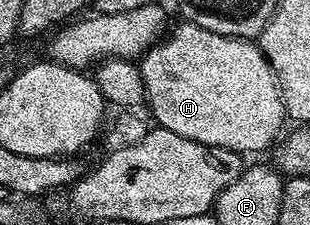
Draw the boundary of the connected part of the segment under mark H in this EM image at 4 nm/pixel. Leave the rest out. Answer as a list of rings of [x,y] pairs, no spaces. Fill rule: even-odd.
[[[183,20],[182,25],[178,25],[165,34],[164,39],[159,40],[157,45],[143,53],[140,58],[140,68],[144,79],[144,91],[146,92],[145,104],[150,105],[150,113],[155,117],[157,124],[168,131],[176,131],[176,135],[184,135],[184,139],[192,139],[196,143],[204,143],[208,147],[224,147],[233,153],[249,155],[249,153],[262,153],[270,144],[273,146],[279,140],[283,132],[282,124],[287,124],[286,108],[282,92],[278,86],[276,75],[268,63],[268,59],[263,55],[261,48],[253,40],[240,37],[225,37],[216,35],[216,31],[208,31],[204,27],[194,25],[191,21]]]

